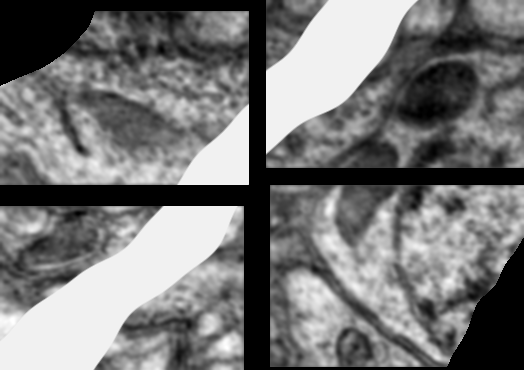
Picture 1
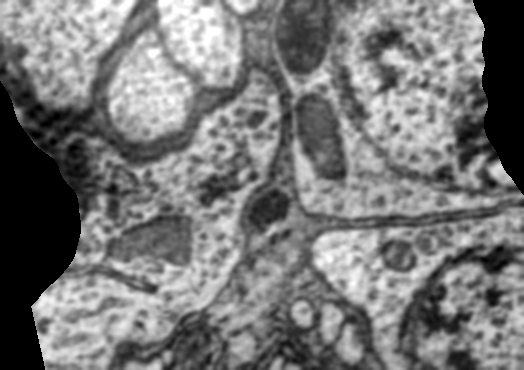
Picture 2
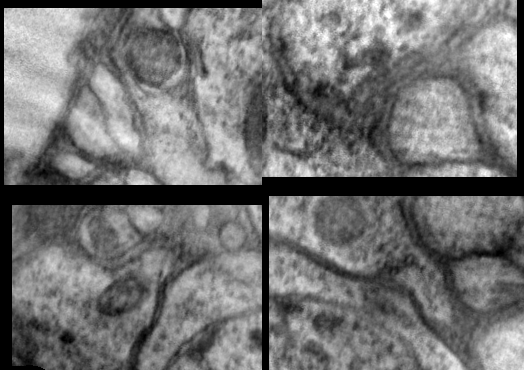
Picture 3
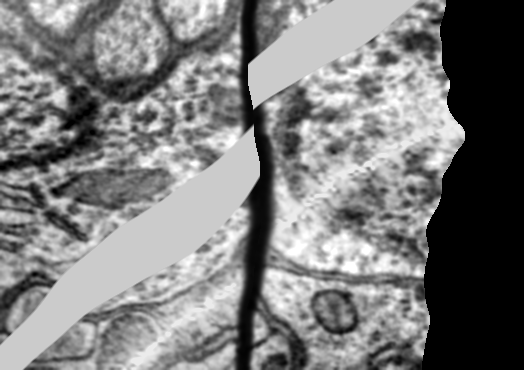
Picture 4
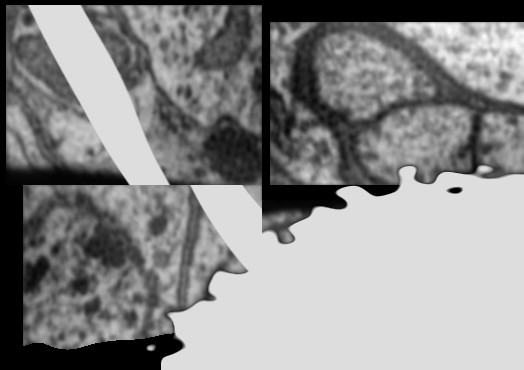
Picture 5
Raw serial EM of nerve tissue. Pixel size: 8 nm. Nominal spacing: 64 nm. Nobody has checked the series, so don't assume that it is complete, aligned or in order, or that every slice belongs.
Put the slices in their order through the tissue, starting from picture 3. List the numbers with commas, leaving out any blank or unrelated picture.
3, 4, 1, 2, 5

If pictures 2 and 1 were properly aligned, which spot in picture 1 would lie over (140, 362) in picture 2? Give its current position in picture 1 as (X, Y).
(24, 213)

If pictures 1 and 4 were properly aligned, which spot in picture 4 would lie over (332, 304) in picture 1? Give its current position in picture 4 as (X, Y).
(291, 281)

